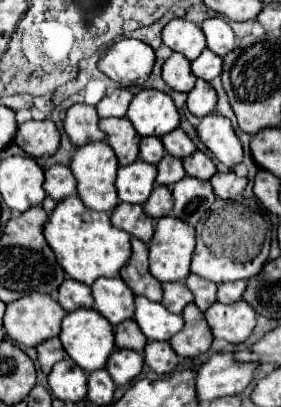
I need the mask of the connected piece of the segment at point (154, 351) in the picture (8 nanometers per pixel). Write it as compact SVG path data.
M149 341L143 355L145 355L145 365L157 375L171 373L179 363L179 357L171 349L169 341Z

